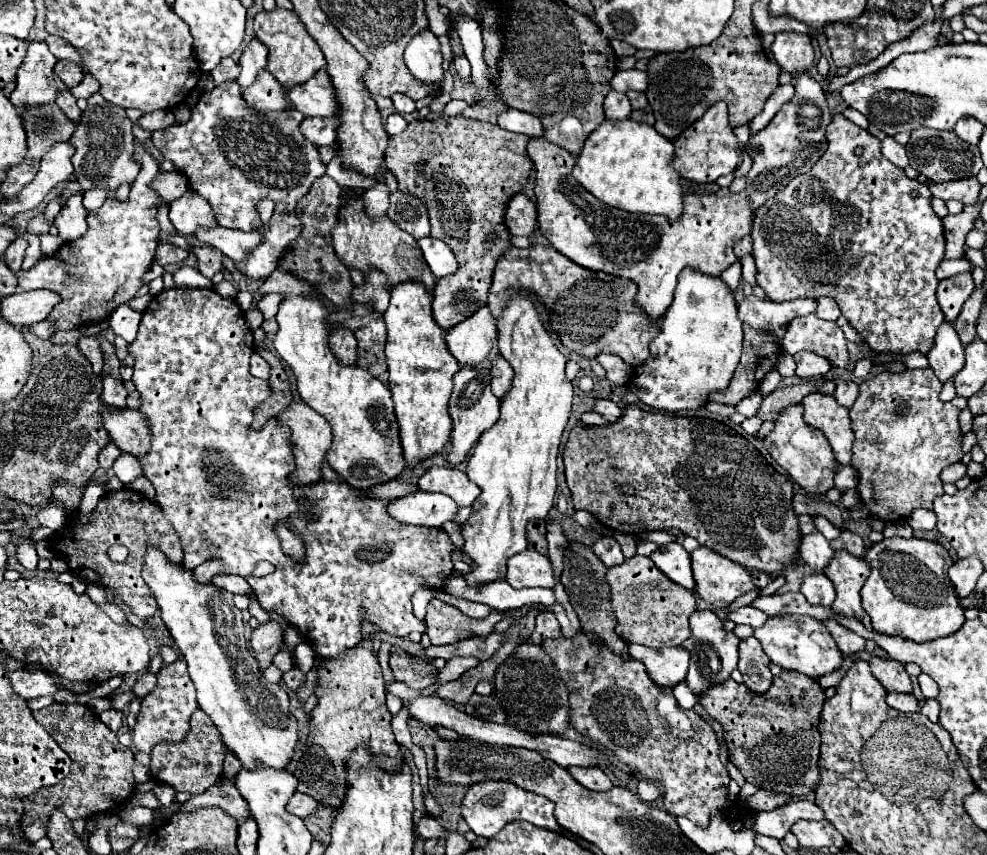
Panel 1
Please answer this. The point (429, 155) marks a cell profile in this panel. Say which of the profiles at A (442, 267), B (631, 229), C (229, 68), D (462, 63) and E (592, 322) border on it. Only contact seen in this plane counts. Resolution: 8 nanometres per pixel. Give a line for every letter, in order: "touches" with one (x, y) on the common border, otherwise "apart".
A: touches (453, 254)
B: touches (528, 154)
C: apart
D: apart
E: touches (495, 267)

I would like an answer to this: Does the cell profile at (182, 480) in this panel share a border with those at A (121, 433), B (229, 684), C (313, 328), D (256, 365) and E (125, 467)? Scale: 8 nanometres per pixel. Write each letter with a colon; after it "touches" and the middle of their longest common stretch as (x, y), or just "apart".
A: touches (148, 432)
B: touches (186, 566)
C: touches (350, 485)
D: touches (249, 369)
E: touches (140, 466)

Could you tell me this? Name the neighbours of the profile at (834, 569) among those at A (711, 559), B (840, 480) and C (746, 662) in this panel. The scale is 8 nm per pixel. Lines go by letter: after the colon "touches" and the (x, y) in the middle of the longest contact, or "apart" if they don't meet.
A: apart
B: apart
C: apart

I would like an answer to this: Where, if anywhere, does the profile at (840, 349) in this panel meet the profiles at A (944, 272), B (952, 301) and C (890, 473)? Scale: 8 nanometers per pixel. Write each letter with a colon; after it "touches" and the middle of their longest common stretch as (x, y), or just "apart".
A: apart
B: apart
C: apart

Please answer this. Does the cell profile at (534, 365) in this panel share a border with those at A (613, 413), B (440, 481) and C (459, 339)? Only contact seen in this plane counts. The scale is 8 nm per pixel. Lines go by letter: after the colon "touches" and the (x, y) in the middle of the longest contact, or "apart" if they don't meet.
A: apart
B: touches (475, 484)
C: touches (496, 329)

